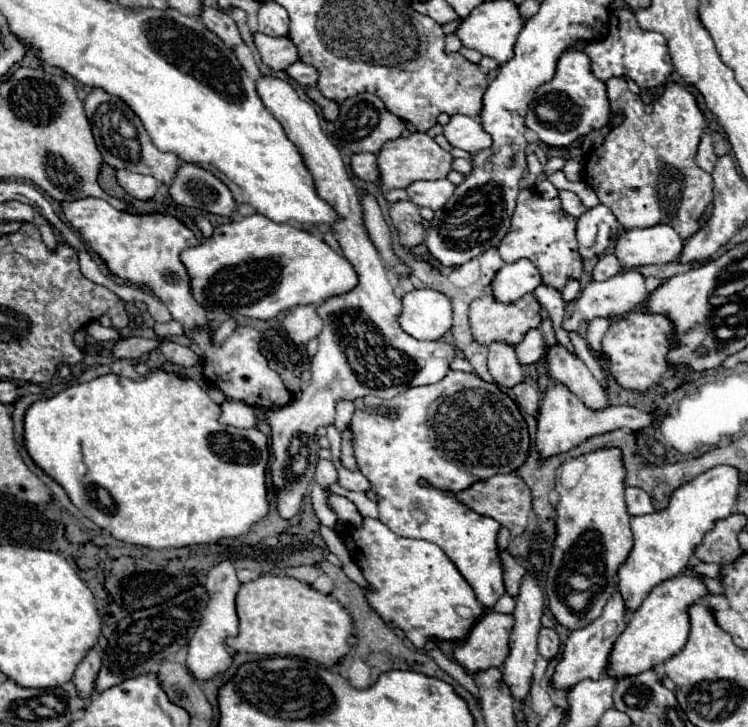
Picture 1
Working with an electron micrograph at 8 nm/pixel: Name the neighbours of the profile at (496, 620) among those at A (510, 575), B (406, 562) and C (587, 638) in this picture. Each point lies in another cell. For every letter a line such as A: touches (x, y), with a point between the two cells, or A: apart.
A: apart
B: touches (471, 627)
C: apart

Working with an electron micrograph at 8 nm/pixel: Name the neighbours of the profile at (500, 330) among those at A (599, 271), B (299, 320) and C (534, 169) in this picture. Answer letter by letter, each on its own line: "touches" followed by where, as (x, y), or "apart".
A: apart
B: apart
C: apart

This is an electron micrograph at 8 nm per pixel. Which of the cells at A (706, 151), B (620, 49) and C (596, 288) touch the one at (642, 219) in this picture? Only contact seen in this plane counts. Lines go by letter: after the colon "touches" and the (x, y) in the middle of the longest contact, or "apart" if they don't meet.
A: touches (696, 152)
B: touches (617, 77)
C: apart

